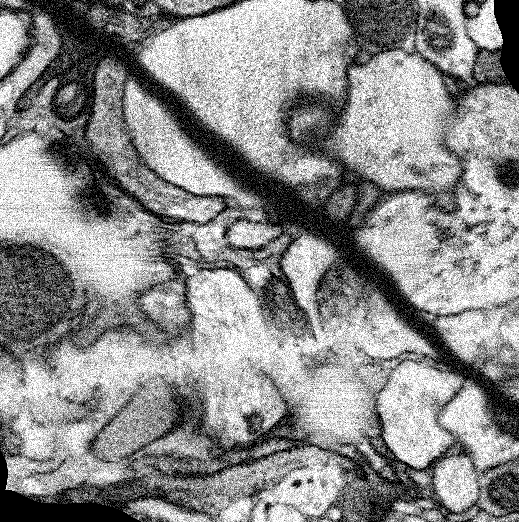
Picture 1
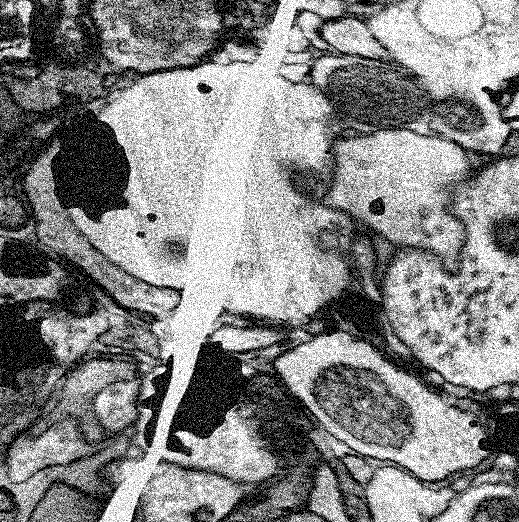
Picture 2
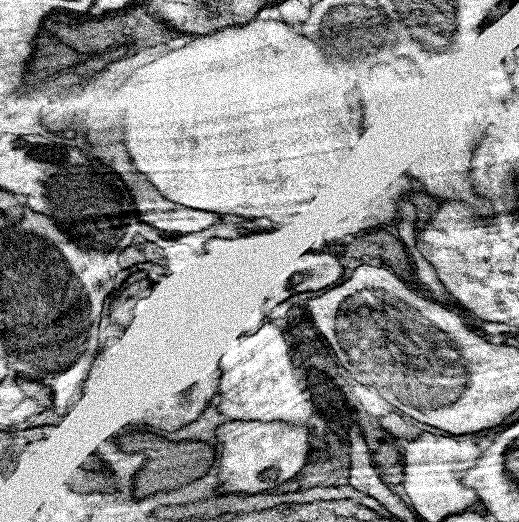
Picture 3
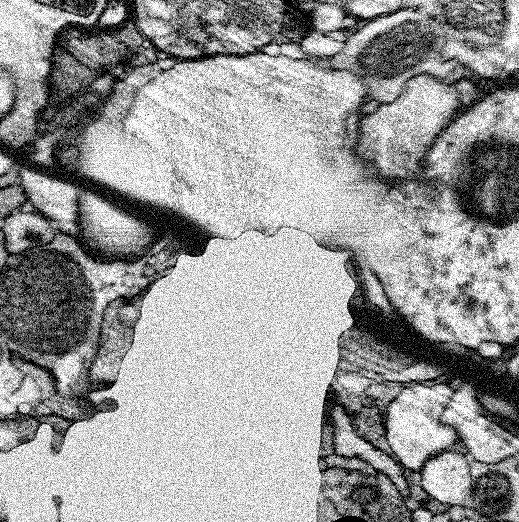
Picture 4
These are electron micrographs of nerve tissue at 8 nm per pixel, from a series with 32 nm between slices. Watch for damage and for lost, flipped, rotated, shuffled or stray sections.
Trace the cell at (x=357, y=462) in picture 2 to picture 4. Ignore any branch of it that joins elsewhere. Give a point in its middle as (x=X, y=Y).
(x=386, y=394)

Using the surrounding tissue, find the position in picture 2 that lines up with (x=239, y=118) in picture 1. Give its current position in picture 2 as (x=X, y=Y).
(x=254, y=175)

